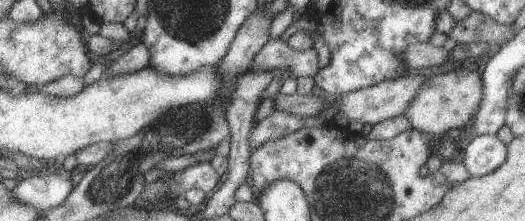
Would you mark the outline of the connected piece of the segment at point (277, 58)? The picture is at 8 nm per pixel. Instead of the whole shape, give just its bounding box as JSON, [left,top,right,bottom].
[252,37,320,78]

